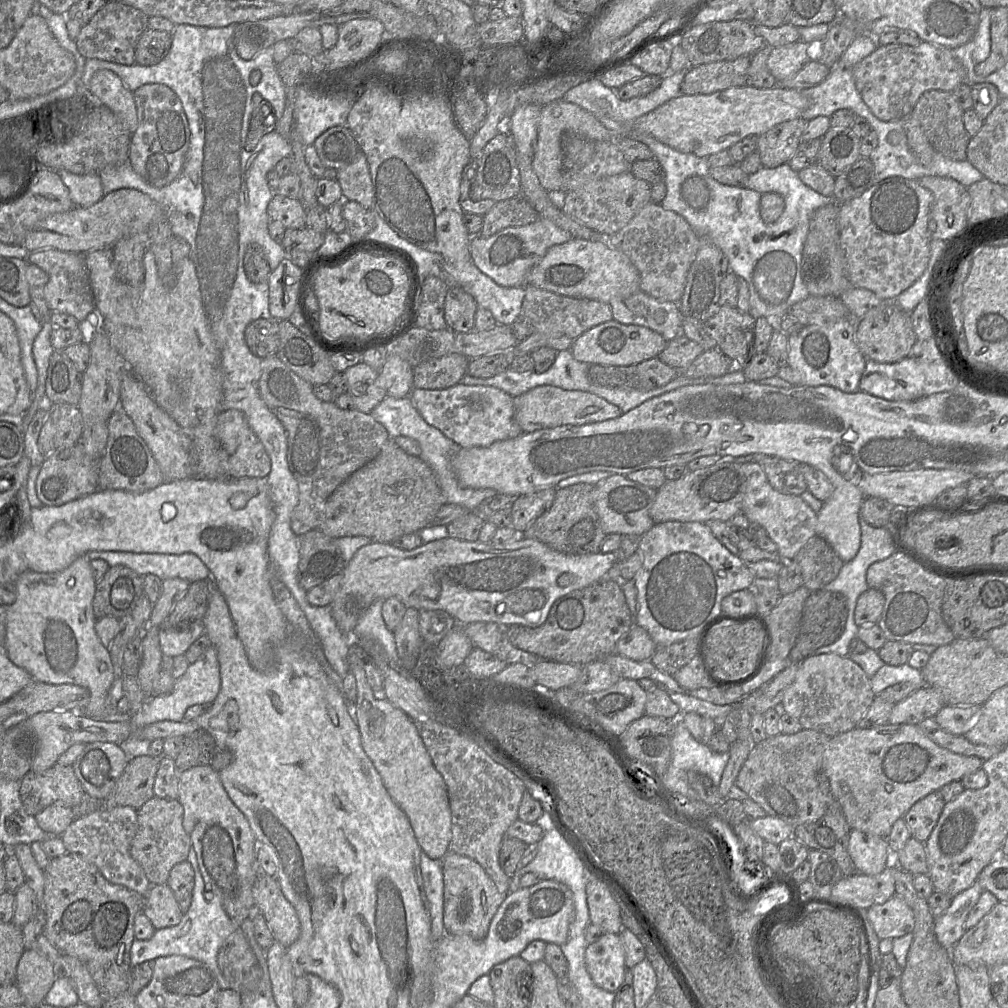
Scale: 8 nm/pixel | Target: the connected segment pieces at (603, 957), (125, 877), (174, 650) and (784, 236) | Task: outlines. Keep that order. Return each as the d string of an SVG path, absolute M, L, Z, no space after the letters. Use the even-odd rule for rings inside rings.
M604 933L585 950L586 969L593 982L609 992L616 992L624 979L625 947L620 934Z
M117 806L98 809L75 819L60 837L67 852L78 854L94 864L107 881L146 895L152 884L130 853L137 827L137 810L130 806Z
M192 621L181 628L162 627L159 631L161 651L164 656L184 655L191 644L204 632L201 621Z
M632 134L630 137L646 144L664 171L666 195L661 202L665 210L671 210L682 216L699 237L710 239L727 257L730 270L743 278L748 285L750 313L755 317L765 317L777 324L790 308L799 301L810 296L803 281L801 265L804 244L809 232L812 214L820 207L835 203L834 197L824 196L799 178L788 163L776 168L761 167L756 173L749 175L746 188L724 185L715 180L706 157L679 152L658 141L650 135ZM775 192L781 195L785 209L780 218L773 223L766 223L760 215L760 199L762 194Z

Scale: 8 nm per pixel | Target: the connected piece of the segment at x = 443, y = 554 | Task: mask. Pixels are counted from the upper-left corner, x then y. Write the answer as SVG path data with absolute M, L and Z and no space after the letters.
M521 536L502 545L448 537L422 544L414 550L402 550L391 543L373 542L357 550L353 558L345 564L340 589L330 605L338 627L351 637L353 629L371 604L378 599L391 597L399 599L407 608L443 610L461 626L475 622L494 622L507 626L537 628L546 621L551 607L559 598L606 578L616 562L617 551L567 555L540 541Z

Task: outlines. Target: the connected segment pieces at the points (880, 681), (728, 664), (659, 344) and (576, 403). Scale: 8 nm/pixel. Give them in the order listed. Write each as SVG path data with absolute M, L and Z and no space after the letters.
M908 663L900 666L885 664L870 678L875 695L881 694L889 686L902 682L911 682L918 689L926 686L921 670L911 667Z
M756 620L745 623L723 621L707 635L704 652L707 667L719 681L736 681L748 676L755 668L763 642L763 630Z
M612 319L585 331L574 340L571 351L578 361L610 366L630 366L658 357L667 343L668 341L662 335L647 327L626 325Z
M542 385L514 397L515 419L523 433L562 425L584 425L614 419L622 415L621 409L604 398L586 391L564 390Z

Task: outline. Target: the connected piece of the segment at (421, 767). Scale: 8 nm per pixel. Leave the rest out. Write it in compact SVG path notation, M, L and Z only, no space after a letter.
M350 664L357 682L356 714L361 745L384 787L406 815L420 849L433 860L449 852L451 809L447 786L436 770L414 721L386 699L376 699L362 665Z

